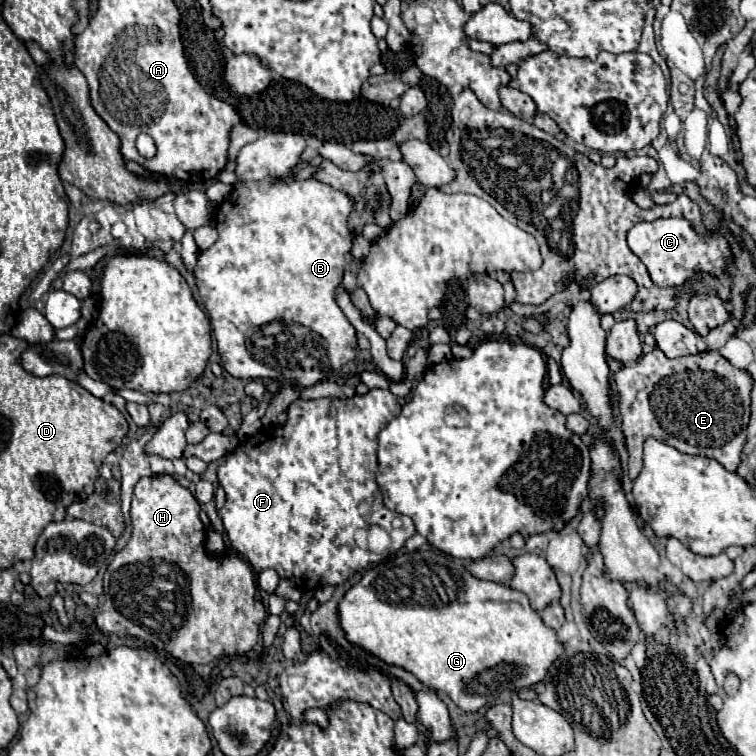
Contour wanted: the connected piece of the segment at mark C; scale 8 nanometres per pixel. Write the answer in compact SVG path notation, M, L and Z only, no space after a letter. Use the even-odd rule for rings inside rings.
M657 219L657 221L651 221L651 223L645 223L645 221L637 223L627 233L627 245L643 261L643 265L647 267L647 271L651 275L651 281L659 287L683 285L687 279L691 279L699 271L705 271L709 275L721 275L725 271L725 267L729 265L729 261L731 261L729 245L721 235L699 237L685 219Z

